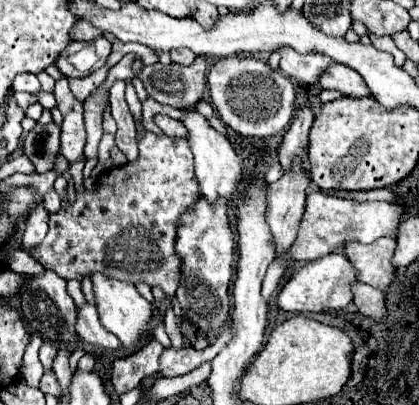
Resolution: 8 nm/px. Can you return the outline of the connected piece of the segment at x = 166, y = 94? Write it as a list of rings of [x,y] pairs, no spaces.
[[[196,57],[192,65],[154,63],[138,73],[145,89],[158,103],[180,109],[182,105],[196,105],[206,91],[206,61]]]

